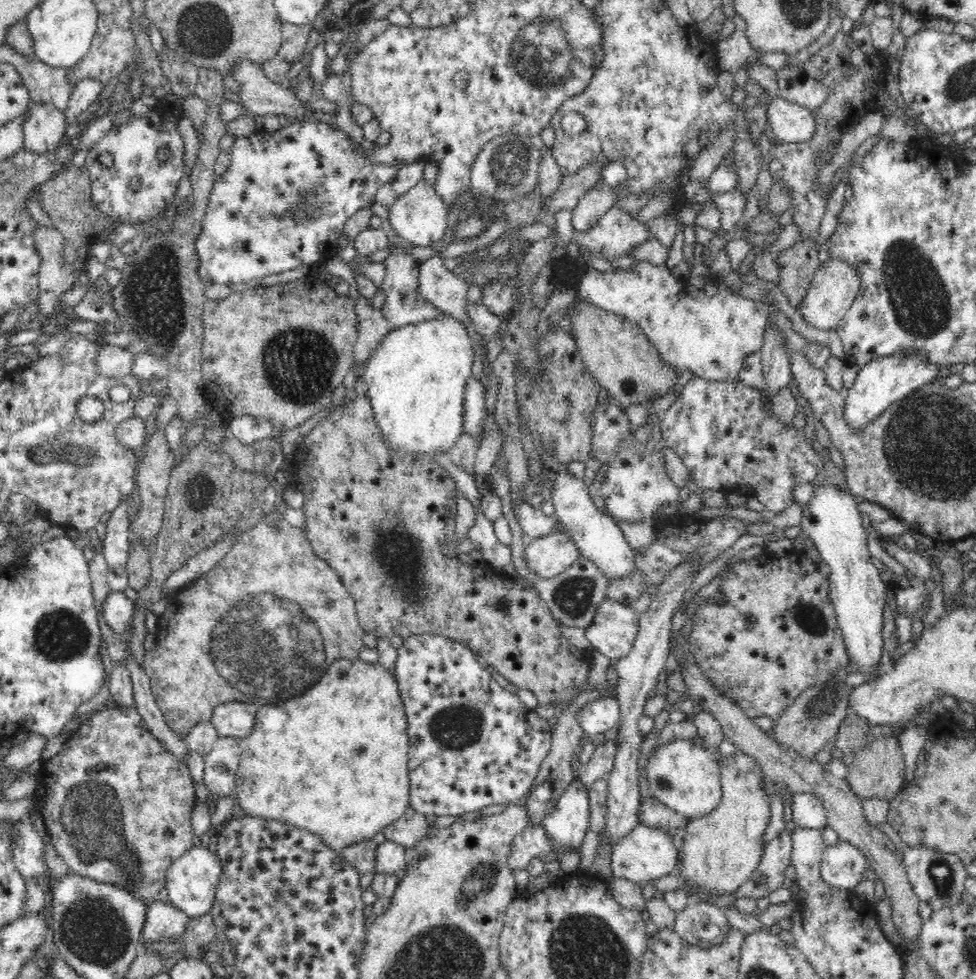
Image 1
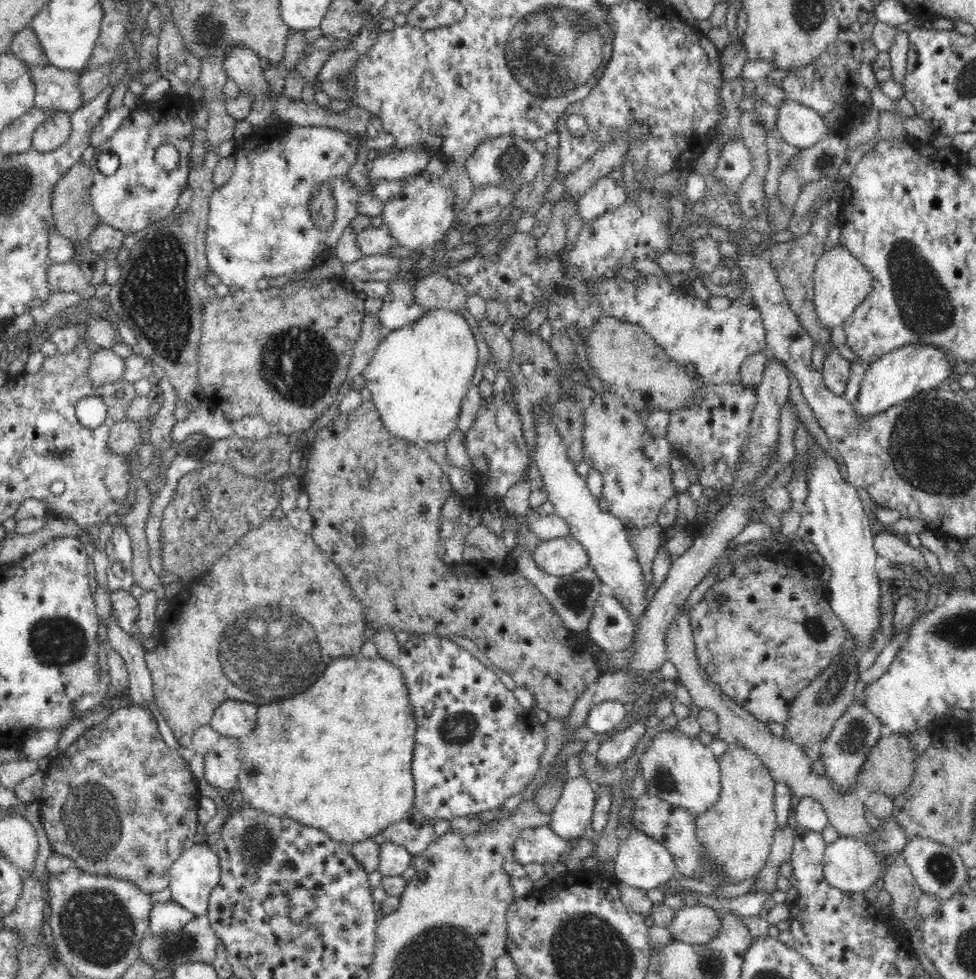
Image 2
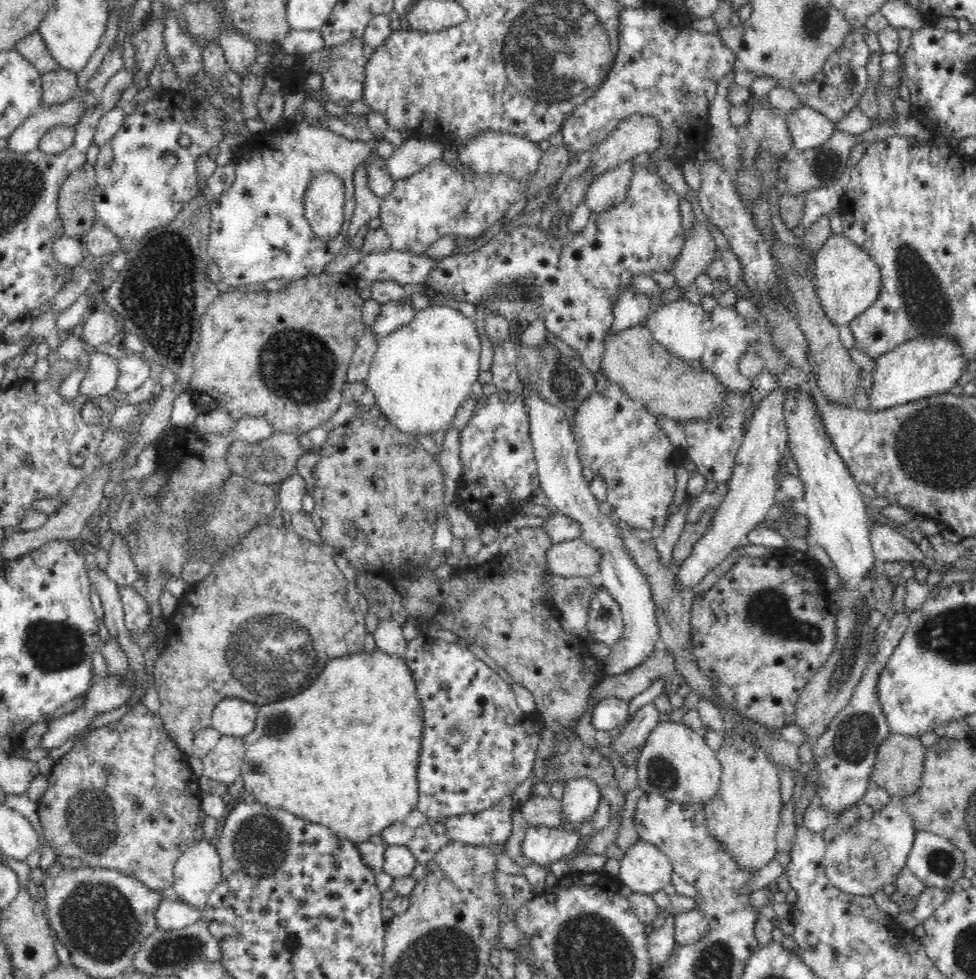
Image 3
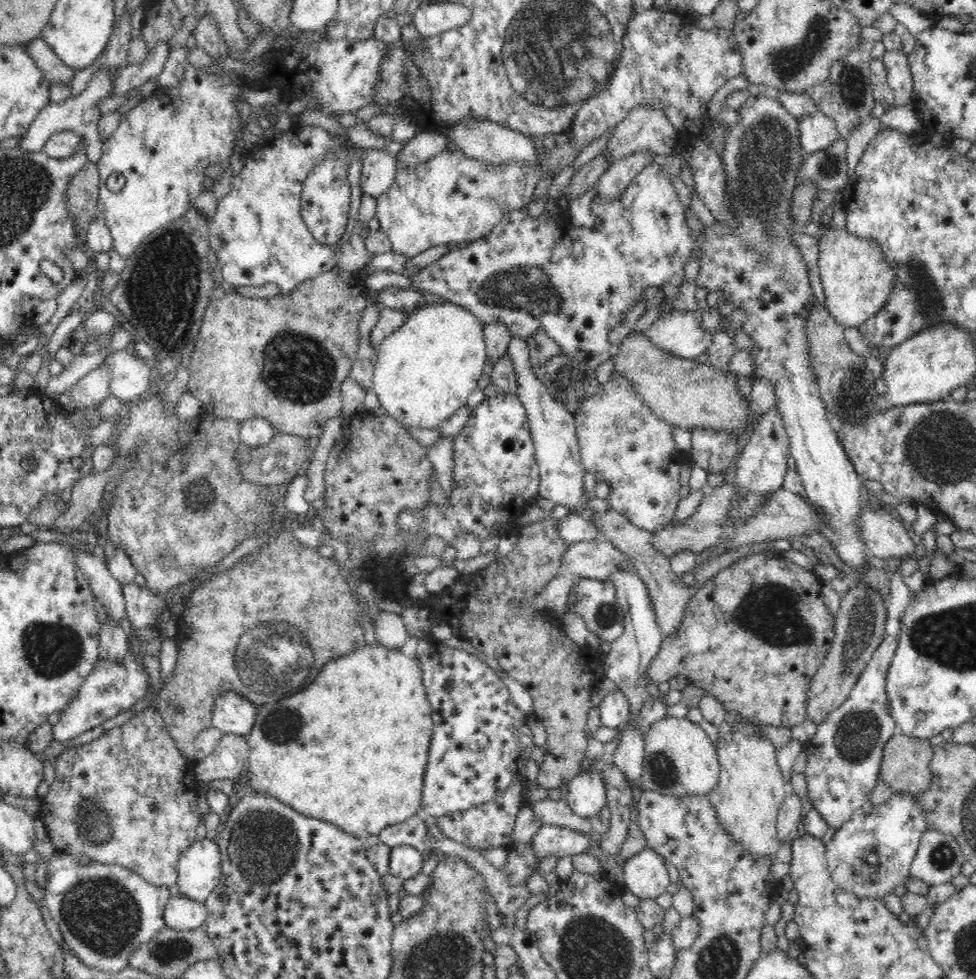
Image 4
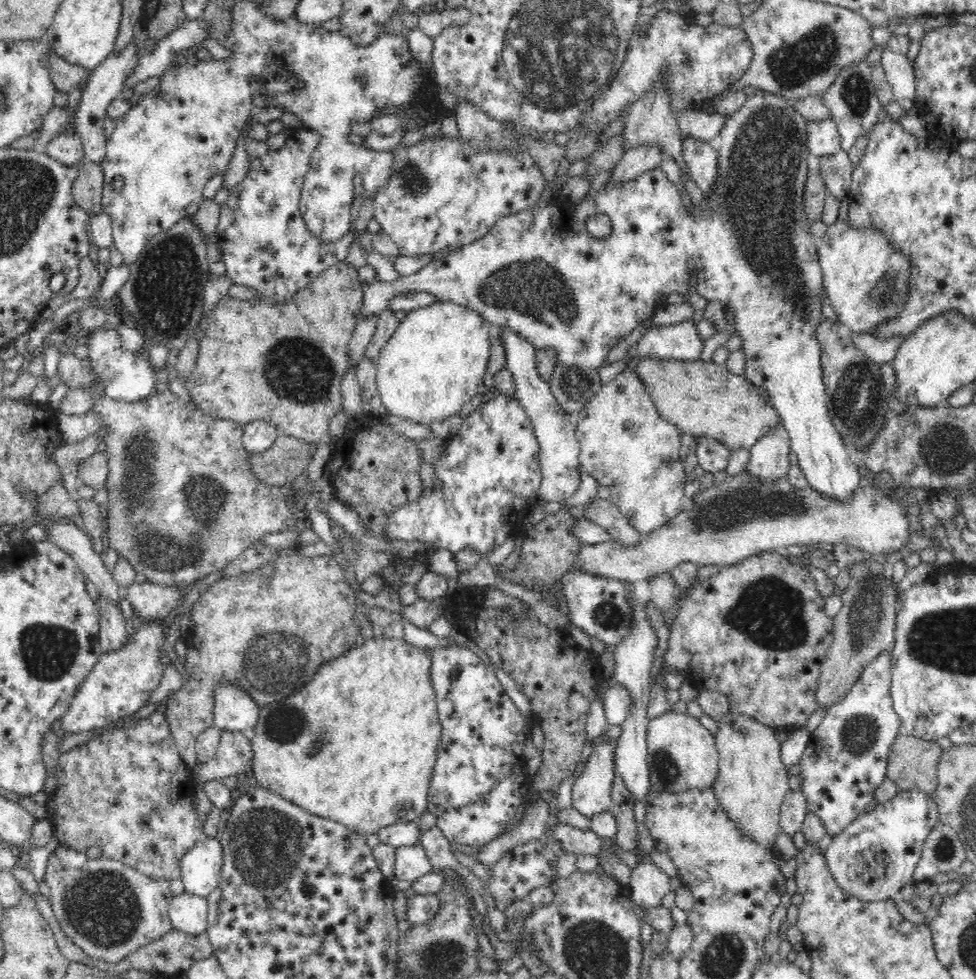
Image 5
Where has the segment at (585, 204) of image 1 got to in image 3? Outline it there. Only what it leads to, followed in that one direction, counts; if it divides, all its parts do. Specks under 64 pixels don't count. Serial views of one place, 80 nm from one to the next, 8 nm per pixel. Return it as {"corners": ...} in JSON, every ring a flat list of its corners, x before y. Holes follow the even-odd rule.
{"corners":[[632,161,622,162,620,166,594,178,583,201,590,213,608,211,625,200,635,173,632,169]]}

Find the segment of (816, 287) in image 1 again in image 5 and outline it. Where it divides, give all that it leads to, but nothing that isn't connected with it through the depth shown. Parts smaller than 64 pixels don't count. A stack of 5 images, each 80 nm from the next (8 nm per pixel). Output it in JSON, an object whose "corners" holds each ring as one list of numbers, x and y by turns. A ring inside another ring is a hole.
{"corners":[[836,221,830,225,818,246,818,259,823,274,825,295,835,310,839,323,851,332,871,334,882,322,897,317,908,298,908,283,911,279,910,259,896,251,888,238,876,229,854,229,847,221]]}

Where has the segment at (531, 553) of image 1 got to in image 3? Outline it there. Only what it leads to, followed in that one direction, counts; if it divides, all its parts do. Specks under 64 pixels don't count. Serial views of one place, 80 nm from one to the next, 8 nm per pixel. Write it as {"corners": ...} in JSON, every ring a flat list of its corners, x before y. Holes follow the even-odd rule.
{"corners":[[580,537,553,542,546,553,547,570,561,577,583,576,598,578,601,554]]}

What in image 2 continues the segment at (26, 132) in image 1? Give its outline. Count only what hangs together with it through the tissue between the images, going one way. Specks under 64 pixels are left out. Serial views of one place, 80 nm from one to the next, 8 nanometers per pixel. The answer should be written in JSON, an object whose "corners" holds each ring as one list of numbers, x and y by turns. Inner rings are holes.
{"corners":[[58,111,48,115,46,120,33,132,31,148,40,152,56,150,71,131,71,115,66,111]]}

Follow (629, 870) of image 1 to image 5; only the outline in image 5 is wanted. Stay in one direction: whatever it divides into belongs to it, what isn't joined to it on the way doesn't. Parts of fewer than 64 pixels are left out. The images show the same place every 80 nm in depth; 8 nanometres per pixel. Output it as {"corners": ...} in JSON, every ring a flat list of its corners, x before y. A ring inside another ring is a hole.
{"corners":[[648,856,643,861,638,860,636,868,631,870,630,880,627,889,643,912,662,905,662,897,670,892,670,877]]}

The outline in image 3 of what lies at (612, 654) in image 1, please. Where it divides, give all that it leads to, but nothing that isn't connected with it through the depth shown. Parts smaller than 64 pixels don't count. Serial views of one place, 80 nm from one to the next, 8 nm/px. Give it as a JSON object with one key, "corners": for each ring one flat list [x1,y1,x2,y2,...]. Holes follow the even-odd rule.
{"corners":[[603,585,596,586,590,600,587,629,594,641,604,642,612,647,624,636,624,619,617,600]]}

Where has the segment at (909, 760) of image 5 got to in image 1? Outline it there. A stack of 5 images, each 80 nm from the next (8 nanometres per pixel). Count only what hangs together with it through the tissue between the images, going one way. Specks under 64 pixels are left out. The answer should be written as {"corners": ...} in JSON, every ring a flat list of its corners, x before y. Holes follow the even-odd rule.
{"corners":[[895,734,889,738,873,740,868,746,860,748,854,755,852,762,847,766,847,776,845,780,849,784,851,791,862,802,868,798,884,798,890,800,902,790,905,780,904,754,900,749,898,738]]}

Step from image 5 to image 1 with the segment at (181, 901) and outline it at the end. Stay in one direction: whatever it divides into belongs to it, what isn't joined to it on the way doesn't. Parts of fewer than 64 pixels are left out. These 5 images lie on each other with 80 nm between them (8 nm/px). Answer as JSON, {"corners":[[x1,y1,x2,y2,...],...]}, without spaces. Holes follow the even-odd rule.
{"corners":[[156,901,147,908,146,922,142,927,141,946,147,949,154,942,180,940,186,932,191,919,185,912,178,910,168,901]]}

